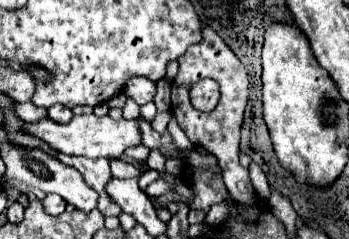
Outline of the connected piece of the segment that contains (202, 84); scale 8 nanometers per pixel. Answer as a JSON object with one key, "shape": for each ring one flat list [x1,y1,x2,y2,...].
{"shape":[[210,78,200,80,190,88,190,100,192,100,194,108,198,108,198,110,204,110,204,112,212,110,218,104,218,98,220,98,218,84]]}

